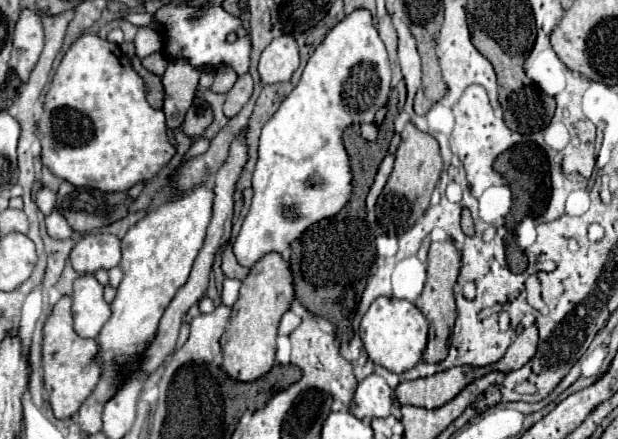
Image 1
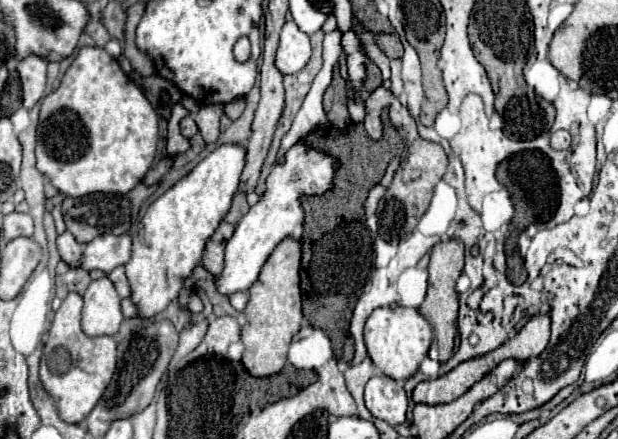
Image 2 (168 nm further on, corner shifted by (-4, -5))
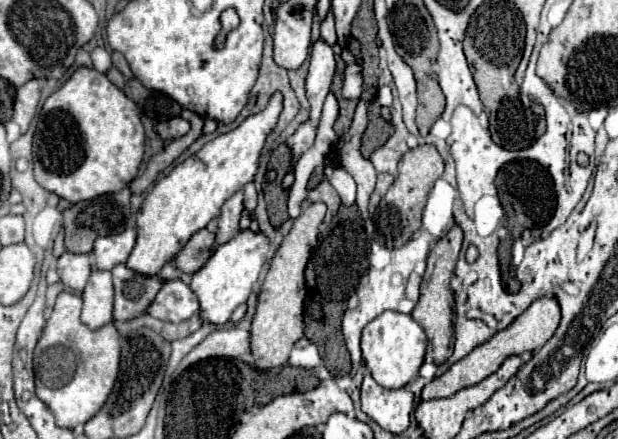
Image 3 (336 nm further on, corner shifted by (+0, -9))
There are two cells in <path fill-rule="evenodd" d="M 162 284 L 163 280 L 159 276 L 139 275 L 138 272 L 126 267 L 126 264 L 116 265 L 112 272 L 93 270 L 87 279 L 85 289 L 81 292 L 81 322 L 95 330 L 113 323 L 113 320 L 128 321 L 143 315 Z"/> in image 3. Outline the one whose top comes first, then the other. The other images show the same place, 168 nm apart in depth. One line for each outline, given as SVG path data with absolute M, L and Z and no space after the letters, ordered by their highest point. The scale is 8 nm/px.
M126 264L113 267L111 275L115 291L113 320L128 321L145 314L163 284L159 276L139 275Z
M93 270L81 292L81 322L92 330L113 323L114 296L111 272Z

